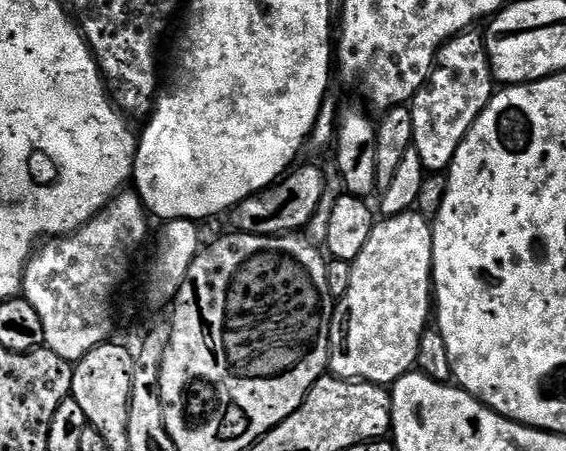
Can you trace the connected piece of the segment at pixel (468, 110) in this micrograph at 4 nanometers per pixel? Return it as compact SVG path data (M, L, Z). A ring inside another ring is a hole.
M475 30L460 32L440 48L435 55L435 67L423 88L411 97L413 114L413 147L428 173L446 173L457 154L457 146L469 134L473 122L485 110L493 95L491 63L487 57L484 37Z

